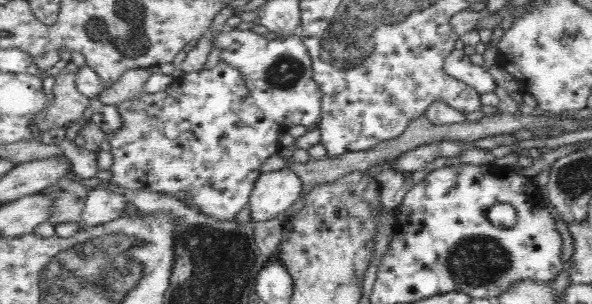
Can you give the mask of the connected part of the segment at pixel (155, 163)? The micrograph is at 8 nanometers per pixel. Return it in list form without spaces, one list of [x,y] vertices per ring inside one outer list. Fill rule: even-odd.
[[[222,61],[210,70],[175,78],[164,91],[127,99],[117,107],[122,127],[114,133],[105,133],[114,158],[110,182],[126,190],[151,190],[172,196],[218,221],[233,221],[248,205],[262,163],[282,149],[278,136],[283,128],[264,116],[238,69]]]

